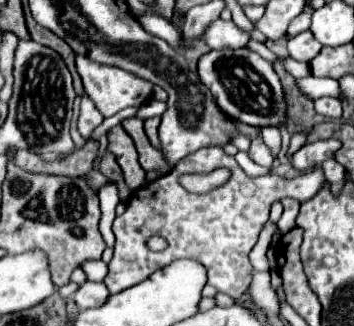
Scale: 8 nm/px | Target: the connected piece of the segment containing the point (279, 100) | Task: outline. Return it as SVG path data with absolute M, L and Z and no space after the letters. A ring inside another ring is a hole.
M249 48L211 50L199 60L199 78L211 90L217 106L225 116L255 128L279 128L287 122L287 102L281 80L273 70L273 64L261 58L257 52Z

